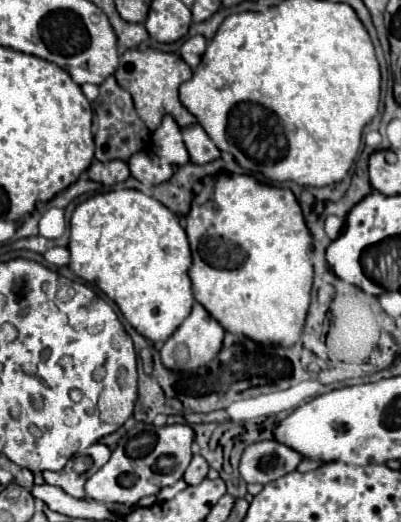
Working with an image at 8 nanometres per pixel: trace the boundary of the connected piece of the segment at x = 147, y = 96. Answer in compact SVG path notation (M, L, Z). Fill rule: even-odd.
M129 49L129 51L125 51L119 57L119 67L115 71L117 83L131 93L139 117L145 121L145 125L151 131L155 131L157 125L161 125L161 119L165 115L171 115L181 129L197 123L197 119L179 101L179 87L181 87L181 83L189 81L191 75L193 75L191 67L179 55L161 53L155 49L145 49L145 51L137 51L137 49L131 51Z

